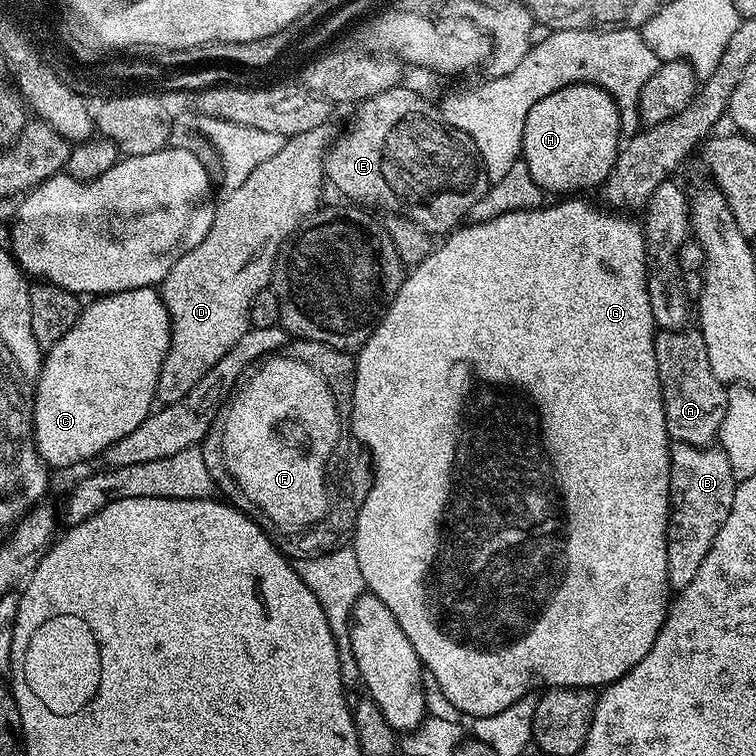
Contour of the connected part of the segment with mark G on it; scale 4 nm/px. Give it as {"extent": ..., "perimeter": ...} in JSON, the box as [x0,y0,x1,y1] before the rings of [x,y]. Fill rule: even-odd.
{"extent":[351,198,672,718],"perimeter":[[[560,198],[560,199],[557,199],[557,200],[560,200],[560,201],[558,201],[558,202],[557,202],[557,204],[549,204],[549,202],[548,202],[548,203],[545,203],[545,204],[544,204],[544,205],[543,205],[543,206],[539,206],[539,207],[537,207],[537,208],[532,208],[532,209],[520,209],[520,210],[514,210],[514,211],[513,211],[513,212],[506,212],[506,213],[503,213],[503,214],[502,214],[502,215],[501,215],[501,216],[496,216],[496,217],[492,217],[492,218],[490,218],[490,219],[489,219],[489,220],[488,220],[488,221],[482,221],[482,222],[480,222],[480,223],[469,223],[469,224],[468,224],[468,225],[467,225],[467,227],[468,227],[468,228],[464,228],[464,227],[465,227],[465,226],[460,226],[460,227],[457,227],[457,228],[456,228],[456,229],[455,229],[455,231],[453,231],[453,232],[452,232],[452,233],[451,233],[451,234],[448,234],[448,235],[445,235],[445,236],[444,236],[444,237],[443,237],[443,239],[441,239],[441,240],[444,240],[444,241],[442,241],[442,242],[441,242],[441,244],[440,244],[440,241],[439,241],[439,243],[437,243],[437,244],[436,244],[436,245],[435,245],[435,247],[433,247],[433,249],[432,249],[432,252],[431,252],[431,253],[430,253],[430,254],[429,254],[429,256],[428,256],[428,257],[427,257],[427,258],[425,258],[425,260],[424,260],[424,261],[422,261],[422,263],[421,263],[421,264],[420,264],[420,265],[418,265],[418,266],[416,266],[416,267],[413,267],[413,268],[412,268],[412,269],[411,269],[411,271],[409,271],[409,272],[408,272],[408,273],[407,273],[407,275],[405,275],[405,277],[404,277],[404,281],[403,281],[403,282],[402,282],[402,286],[401,286],[401,287],[400,287],[400,289],[399,289],[399,290],[398,290],[398,294],[397,294],[397,295],[396,295],[396,297],[395,297],[395,298],[394,298],[394,302],[393,302],[393,303],[392,303],[392,305],[390,305],[390,307],[388,307],[388,310],[387,310],[387,312],[385,312],[385,313],[384,313],[384,316],[383,316],[383,318],[381,318],[381,319],[380,319],[380,323],[379,323],[379,324],[377,324],[377,325],[376,325],[376,329],[375,329],[375,330],[374,330],[374,334],[370,334],[370,338],[369,338],[369,339],[368,339],[368,340],[367,340],[367,341],[366,341],[366,343],[365,343],[365,344],[363,344],[363,345],[362,345],[362,347],[360,347],[360,348],[359,348],[359,350],[358,350],[358,355],[357,355],[357,356],[356,356],[356,357],[355,357],[355,380],[354,380],[354,382],[353,382],[353,404],[352,404],[352,430],[351,430],[351,433],[352,433],[352,435],[353,435],[353,437],[354,437],[354,440],[355,440],[355,443],[356,443],[356,444],[357,444],[357,445],[360,445],[360,446],[363,446],[363,447],[364,447],[364,448],[365,448],[365,449],[366,449],[366,451],[368,451],[368,453],[370,453],[370,455],[372,455],[372,457],[373,457],[373,458],[374,458],[374,474],[375,474],[375,475],[377,475],[377,476],[378,476],[378,479],[377,479],[377,483],[376,483],[376,487],[374,487],[374,489],[373,489],[373,490],[371,490],[371,493],[370,493],[370,494],[366,494],[366,495],[365,495],[365,496],[364,496],[364,497],[363,497],[363,498],[364,498],[364,501],[363,501],[363,502],[362,502],[362,515],[360,515],[360,520],[359,520],[359,525],[358,525],[358,527],[356,527],[356,530],[355,530],[355,533],[354,533],[354,547],[355,547],[355,549],[356,549],[356,553],[357,553],[357,554],[358,554],[358,567],[360,567],[360,568],[361,568],[361,569],[362,569],[362,578],[363,578],[363,579],[364,579],[364,587],[365,587],[365,589],[367,589],[367,591],[368,591],[368,592],[369,592],[369,593],[371,593],[371,595],[374,595],[374,596],[377,596],[377,597],[378,597],[378,598],[382,598],[382,602],[386,602],[386,606],[390,606],[390,614],[394,614],[394,618],[395,618],[395,619],[396,619],[396,621],[397,621],[397,622],[398,622],[398,626],[402,626],[402,634],[406,634],[406,638],[407,638],[407,639],[408,639],[408,641],[409,641],[409,642],[410,642],[410,646],[414,646],[414,650],[415,650],[415,651],[416,651],[416,653],[417,653],[417,654],[418,654],[418,658],[419,658],[419,659],[420,659],[420,663],[421,663],[421,664],[423,664],[423,666],[424,666],[424,671],[425,671],[425,672],[429,672],[429,673],[430,673],[430,674],[434,674],[434,678],[435,678],[435,680],[436,680],[436,681],[437,681],[437,682],[438,682],[438,686],[442,686],[442,694],[446,694],[446,698],[450,698],[450,702],[454,702],[454,706],[458,706],[458,710],[459,710],[459,711],[460,711],[460,712],[461,712],[461,714],[463,714],[463,715],[464,715],[464,716],[465,716],[465,717],[468,717],[468,718],[475,718],[475,717],[478,717],[478,716],[489,716],[489,715],[490,715],[490,714],[498,714],[498,710],[506,710],[506,706],[510,706],[510,705],[511,705],[511,704],[513,704],[513,703],[514,703],[514,702],[518,702],[518,698],[522,698],[522,697],[523,697],[523,696],[526,696],[526,695],[529,695],[529,694],[532,694],[532,693],[535,693],[535,692],[536,692],[536,691],[537,691],[537,690],[536,690],[536,689],[535,689],[535,688],[536,688],[536,687],[540,687],[540,690],[547,690],[547,689],[550,689],[550,688],[590,688],[590,689],[593,689],[593,690],[600,690],[600,689],[603,689],[603,687],[604,687],[604,685],[606,685],[606,684],[613,684],[613,683],[614,683],[614,681],[615,681],[615,680],[617,680],[617,679],[618,679],[618,678],[622,678],[622,677],[623,677],[623,676],[624,676],[624,675],[626,675],[626,674],[627,674],[627,672],[629,672],[629,671],[630,671],[630,670],[631,670],[631,669],[632,669],[632,668],[633,668],[633,667],[634,667],[634,666],[638,666],[638,662],[642,662],[642,658],[646,658],[646,654],[650,654],[650,646],[654,646],[654,638],[658,638],[658,630],[662,630],[662,622],[663,622],[663,621],[664,621],[664,620],[665,620],[665,618],[667,618],[667,617],[668,617],[668,609],[669,609],[669,607],[670,607],[670,589],[669,589],[669,586],[668,586],[668,567],[667,567],[667,566],[666,566],[666,554],[667,554],[667,553],[668,553],[668,518],[669,518],[669,515],[670,515],[670,505],[669,505],[669,503],[668,503],[668,499],[669,499],[669,498],[670,498],[670,462],[671,462],[671,461],[672,461],[672,444],[671,444],[671,443],[670,443],[670,437],[669,437],[669,434],[668,434],[668,427],[667,427],[667,426],[666,426],[666,414],[665,414],[665,413],[664,413],[664,403],[663,403],[663,402],[662,402],[662,390],[661,390],[661,389],[660,389],[660,379],[659,379],[659,378],[658,378],[658,358],[657,358],[657,357],[656,357],[656,355],[655,355],[655,354],[654,354],[654,346],[655,346],[655,345],[656,345],[656,333],[657,333],[657,331],[658,331],[658,329],[657,329],[657,326],[656,326],[656,319],[655,319],[655,318],[654,318],[654,314],[653,314],[653,313],[652,313],[652,311],[651,311],[651,310],[650,310],[650,294],[649,294],[649,293],[648,293],[648,254],[647,254],[647,252],[645,252],[645,250],[644,250],[644,230],[643,230],[643,227],[642,227],[642,224],[641,224],[641,221],[640,221],[640,220],[639,220],[639,219],[636,219],[636,218],[633,218],[633,217],[632,217],[632,216],[631,216],[631,215],[628,215],[628,214],[617,214],[617,213],[616,213],[616,212],[615,212],[615,211],[612,211],[612,210],[605,210],[605,209],[604,209],[604,208],[603,208],[603,207],[600,207],[600,208],[601,208],[601,209],[600,209],[600,208],[595,208],[595,206],[594,206],[594,205],[592,205],[592,204],[587,204],[587,202],[586,202],[586,201],[584,201],[584,198]]]}

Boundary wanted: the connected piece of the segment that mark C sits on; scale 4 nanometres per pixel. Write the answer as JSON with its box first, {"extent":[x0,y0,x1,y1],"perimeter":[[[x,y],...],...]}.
{"extent":[32,287,172,469],"perimeter":[[[155,287],[111,292],[108,296],[95,297],[91,302],[83,305],[78,322],[74,322],[74,326],[70,326],[69,333],[58,338],[58,342],[54,342],[54,346],[44,352],[44,365],[40,368],[40,377],[34,382],[32,436],[36,439],[38,454],[49,469],[72,468],[75,464],[84,464],[91,456],[99,457],[103,454],[106,446],[114,446],[114,442],[118,442],[118,438],[126,438],[126,434],[130,434],[130,430],[138,430],[138,426],[153,411],[158,374],[162,370],[162,362],[168,353],[171,333],[172,323],[168,317],[168,311]]]}

